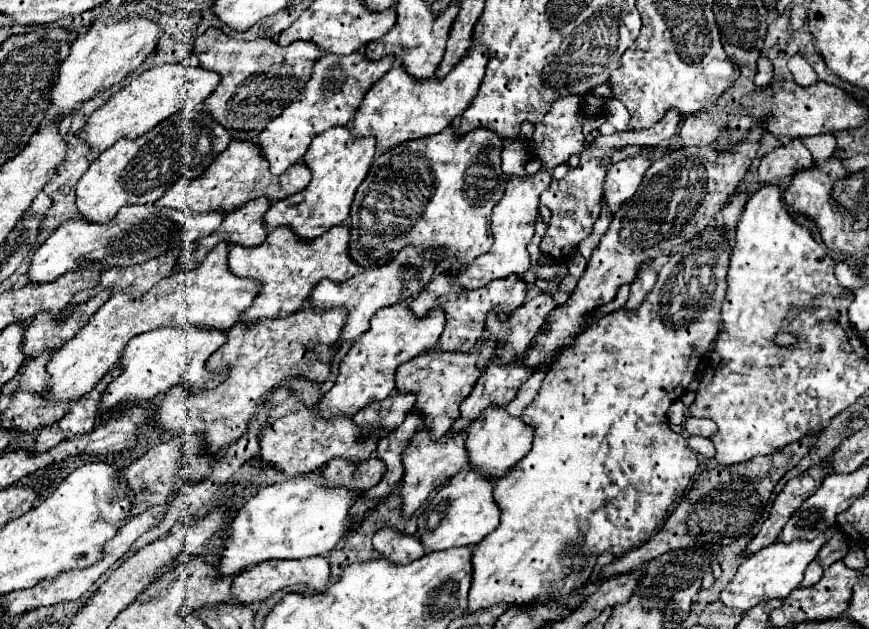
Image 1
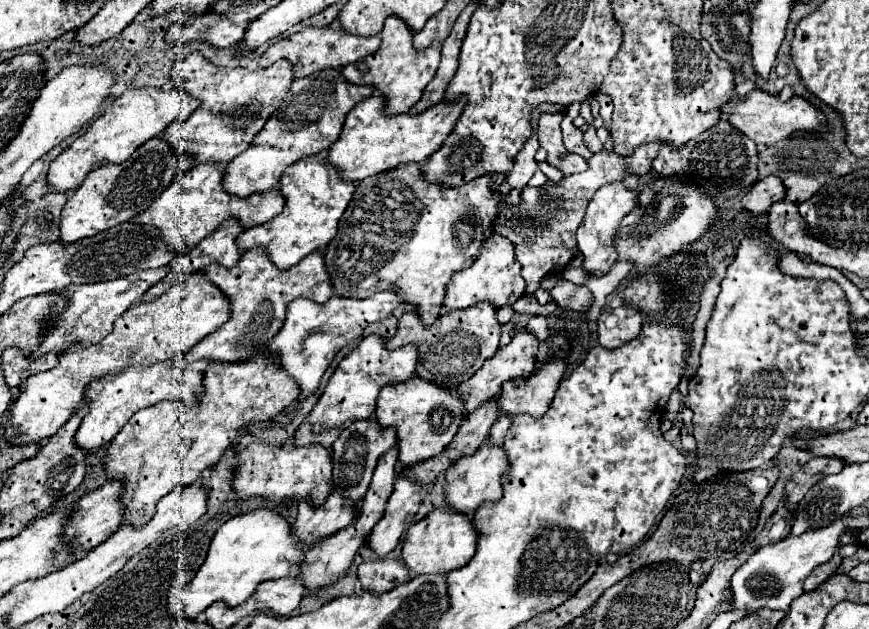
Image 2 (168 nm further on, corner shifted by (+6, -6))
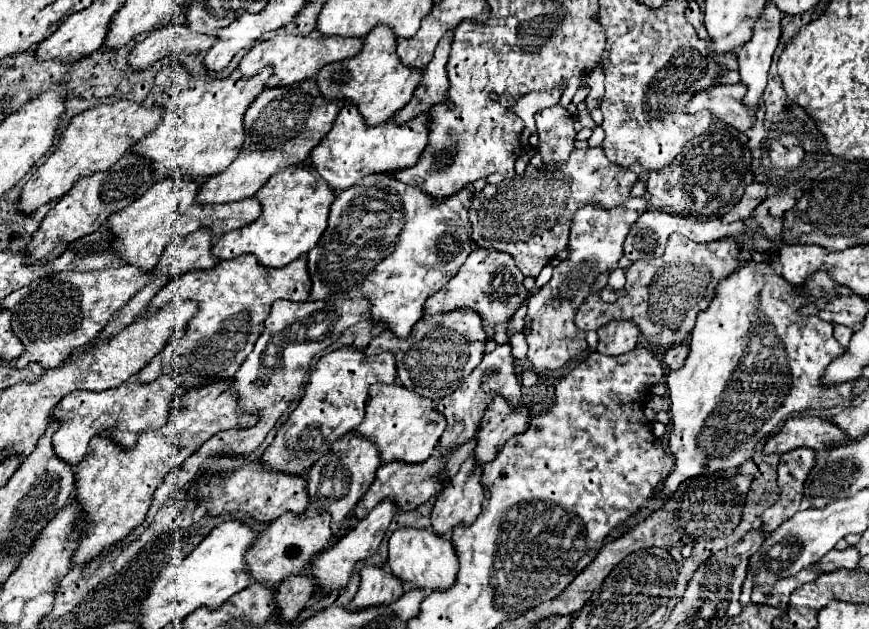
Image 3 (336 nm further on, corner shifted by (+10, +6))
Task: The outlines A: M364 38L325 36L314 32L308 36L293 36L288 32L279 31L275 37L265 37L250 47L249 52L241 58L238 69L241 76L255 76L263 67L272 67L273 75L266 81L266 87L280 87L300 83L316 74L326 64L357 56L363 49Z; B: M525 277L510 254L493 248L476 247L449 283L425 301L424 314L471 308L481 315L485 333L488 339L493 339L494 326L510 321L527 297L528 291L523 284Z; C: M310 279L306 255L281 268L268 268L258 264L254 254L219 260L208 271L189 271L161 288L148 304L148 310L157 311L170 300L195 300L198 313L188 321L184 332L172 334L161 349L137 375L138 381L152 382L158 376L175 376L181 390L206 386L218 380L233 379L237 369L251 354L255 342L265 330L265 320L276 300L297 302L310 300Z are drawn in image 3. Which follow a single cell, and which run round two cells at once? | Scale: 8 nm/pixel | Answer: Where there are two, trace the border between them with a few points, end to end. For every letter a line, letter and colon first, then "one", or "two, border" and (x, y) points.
A: one
B: one
C: one

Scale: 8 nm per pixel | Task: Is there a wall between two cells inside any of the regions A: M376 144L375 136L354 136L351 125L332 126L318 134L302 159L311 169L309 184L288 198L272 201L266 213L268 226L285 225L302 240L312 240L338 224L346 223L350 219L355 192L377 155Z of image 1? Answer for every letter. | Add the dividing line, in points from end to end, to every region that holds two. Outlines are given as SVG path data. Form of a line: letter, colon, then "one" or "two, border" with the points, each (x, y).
A: one

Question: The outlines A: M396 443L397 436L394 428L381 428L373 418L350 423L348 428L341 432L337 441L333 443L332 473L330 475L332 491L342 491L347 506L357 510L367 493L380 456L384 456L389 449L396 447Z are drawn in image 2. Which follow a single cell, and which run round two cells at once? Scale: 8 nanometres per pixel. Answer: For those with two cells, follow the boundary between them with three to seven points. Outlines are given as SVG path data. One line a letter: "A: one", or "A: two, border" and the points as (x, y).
A: one

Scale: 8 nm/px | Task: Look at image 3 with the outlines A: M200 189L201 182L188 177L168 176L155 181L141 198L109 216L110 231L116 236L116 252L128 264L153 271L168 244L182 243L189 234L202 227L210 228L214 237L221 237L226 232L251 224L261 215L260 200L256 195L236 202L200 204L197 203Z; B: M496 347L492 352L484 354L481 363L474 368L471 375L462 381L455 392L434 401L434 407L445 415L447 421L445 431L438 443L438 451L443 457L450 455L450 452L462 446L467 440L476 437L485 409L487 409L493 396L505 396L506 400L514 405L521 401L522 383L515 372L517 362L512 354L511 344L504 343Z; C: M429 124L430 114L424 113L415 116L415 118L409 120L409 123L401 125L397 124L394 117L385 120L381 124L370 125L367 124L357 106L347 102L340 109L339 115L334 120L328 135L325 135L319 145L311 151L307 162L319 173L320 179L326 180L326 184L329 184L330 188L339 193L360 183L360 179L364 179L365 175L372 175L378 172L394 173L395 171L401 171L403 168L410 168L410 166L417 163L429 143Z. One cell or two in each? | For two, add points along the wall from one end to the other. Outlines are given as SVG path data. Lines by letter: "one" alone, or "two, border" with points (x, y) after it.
A: one
B: one
C: one

